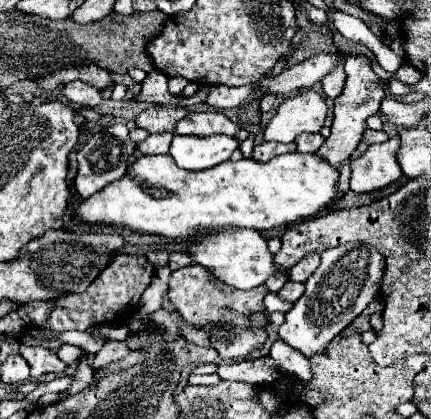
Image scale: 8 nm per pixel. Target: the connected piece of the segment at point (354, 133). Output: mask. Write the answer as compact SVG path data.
M347 54L345 56L345 72L347 72L347 82L345 88L341 92L339 98L335 98L335 106L333 106L333 126L331 126L331 136L325 140L325 144L317 150L321 154L321 158L335 166L335 170L341 168L343 160L347 160L353 150L357 148L367 124L365 120L371 114L379 112L381 100L385 98L385 90L383 90L383 80L373 72L371 68L371 54Z

